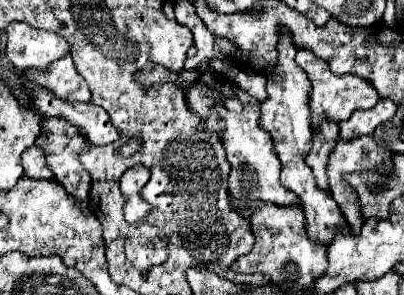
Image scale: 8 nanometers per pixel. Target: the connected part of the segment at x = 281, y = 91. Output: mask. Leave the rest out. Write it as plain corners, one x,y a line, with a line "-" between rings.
282,28
280,40
278,40
278,64
274,66
274,70
270,72
270,76
266,76
268,84
266,84
266,92
268,98
264,102
260,102
260,128
264,128
274,142
276,154
282,162
282,174
280,174
280,182
282,186
286,186
288,190
292,190
304,208
306,214
306,228
312,240
328,244
336,232
348,232
350,228
344,222
344,216
338,208
338,204
334,202
334,198
326,192
320,190
316,186
314,174
310,172
310,166
304,162
306,160
306,152
310,150
310,80
306,76
306,72
302,68
296,66
294,56
296,56
298,48
292,42
292,34
290,30

